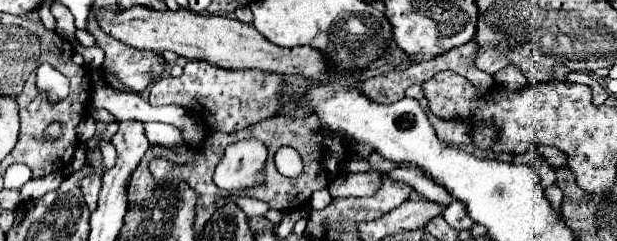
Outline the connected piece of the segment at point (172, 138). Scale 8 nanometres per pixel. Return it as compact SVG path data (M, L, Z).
M145 122L143 126L149 144L169 144L181 140L181 136L177 134L177 130L173 130L173 126L165 126L161 122Z

